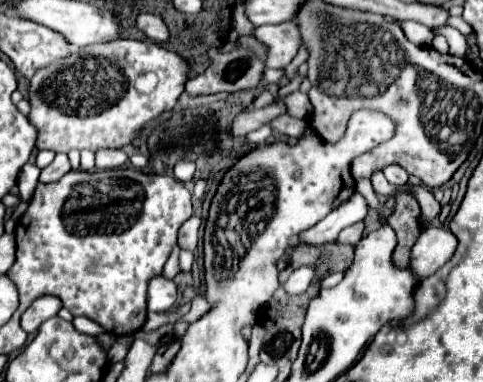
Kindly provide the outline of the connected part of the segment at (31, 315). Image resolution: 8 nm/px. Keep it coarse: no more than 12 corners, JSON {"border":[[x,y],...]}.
{"border":[[41,295],[23,313],[21,327],[35,333],[49,317],[55,317],[61,299]]}

